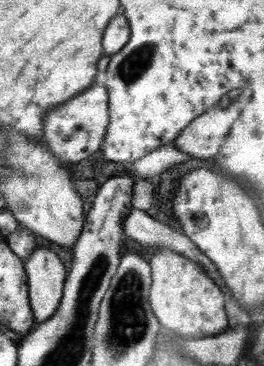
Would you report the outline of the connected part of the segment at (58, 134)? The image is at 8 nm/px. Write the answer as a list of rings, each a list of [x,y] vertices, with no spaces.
[[[100,77],[88,89],[82,90],[78,95],[46,112],[42,139],[47,149],[61,161],[78,163],[90,157],[97,159],[102,149],[102,140],[106,136],[108,122],[110,122],[108,93]]]

